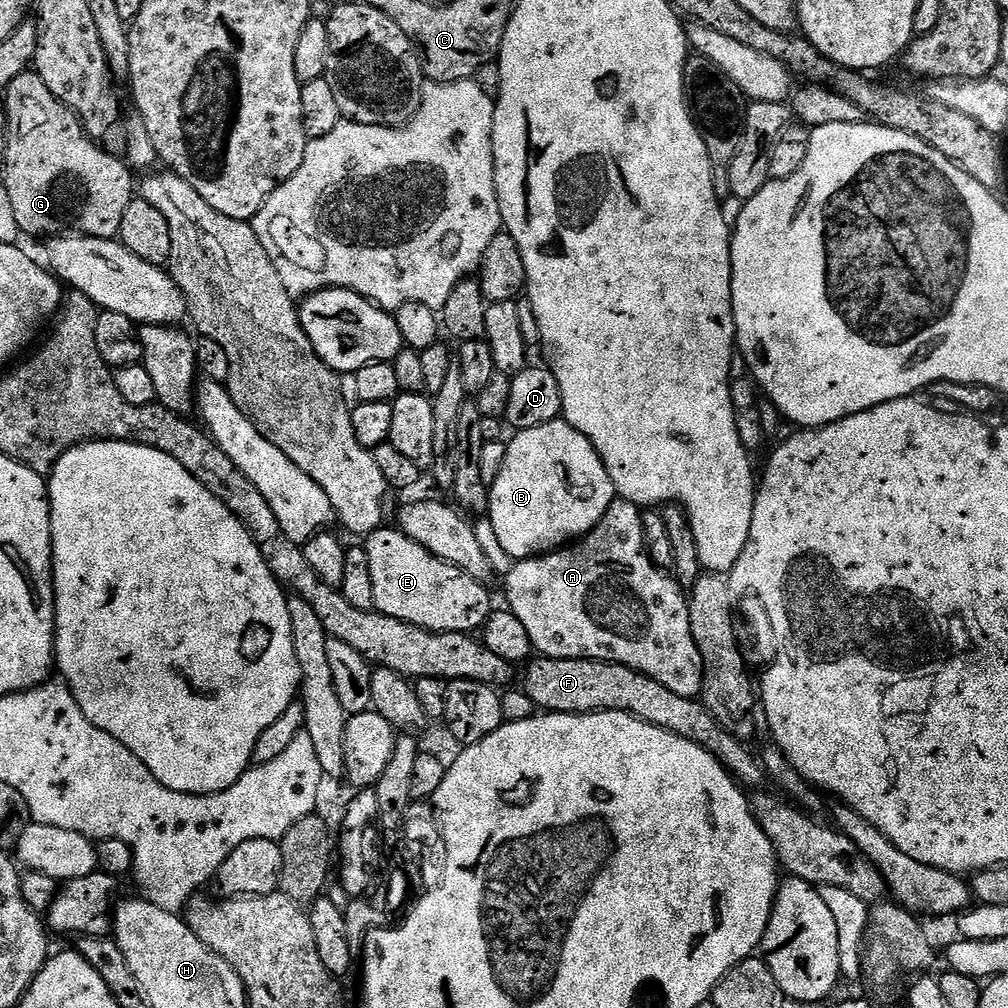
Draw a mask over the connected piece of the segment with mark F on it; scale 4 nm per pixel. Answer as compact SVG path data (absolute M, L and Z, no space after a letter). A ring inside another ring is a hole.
M540 656L524 670L522 690L536 703L537 709L545 713L565 712L581 716L587 712L629 712L642 722L650 722L702 746L702 750L714 754L714 758L718 758L718 762L722 762L745 789L760 790L769 783L761 757L756 752L752 753L745 741L726 731L714 714L706 710L703 702L682 698L682 694L674 694L674 690L662 686L662 682L654 682L654 678L646 678L646 674L630 670L630 666L590 658Z

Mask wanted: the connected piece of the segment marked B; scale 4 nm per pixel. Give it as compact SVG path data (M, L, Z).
M564 419L551 420L542 426L534 426L533 428L521 428L513 436L516 437L507 441L506 462L502 462L502 470L498 470L498 478L490 485L486 516L492 521L494 531L498 533L498 543L506 549L506 554L512 556L513 561L517 561L528 560L531 556L543 556L545 552L551 552L581 536L585 536L600 521L602 514L606 514L606 510L612 501L617 499L617 495L610 482L610 474L606 474L606 466L602 462L602 458L598 458L594 446L585 436L578 434L578 430L574 430L574 426L567 424Z

